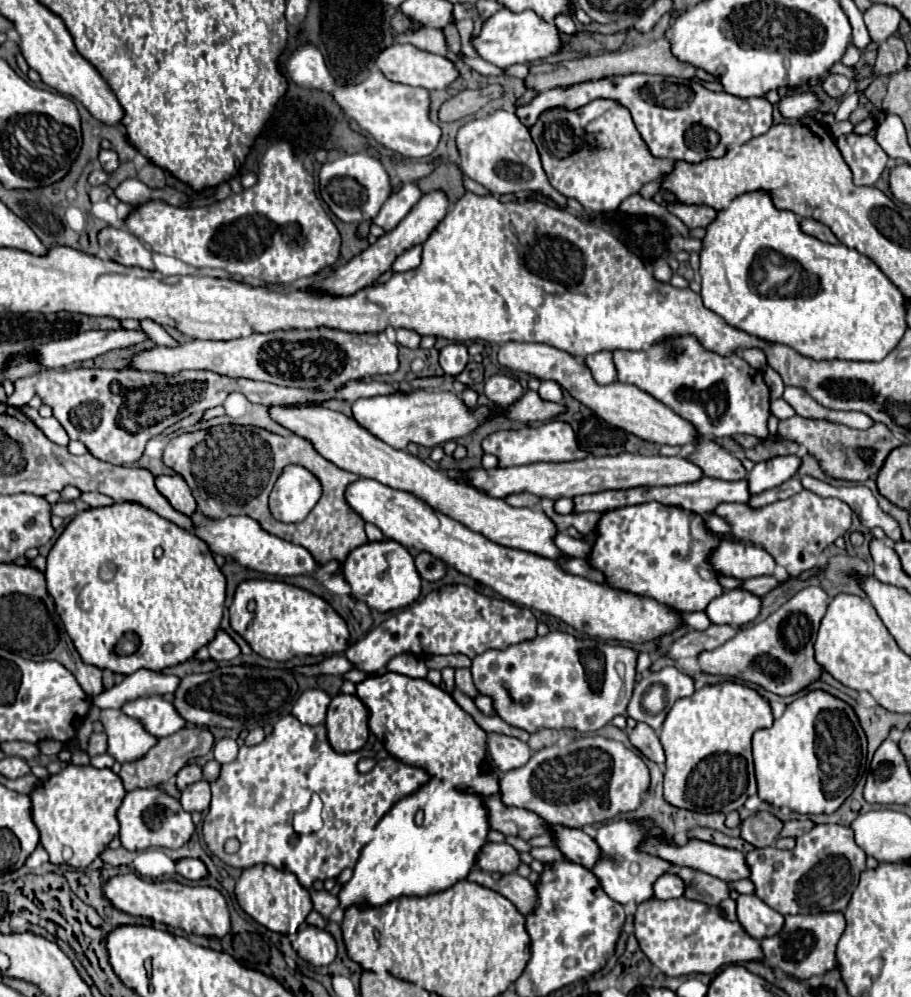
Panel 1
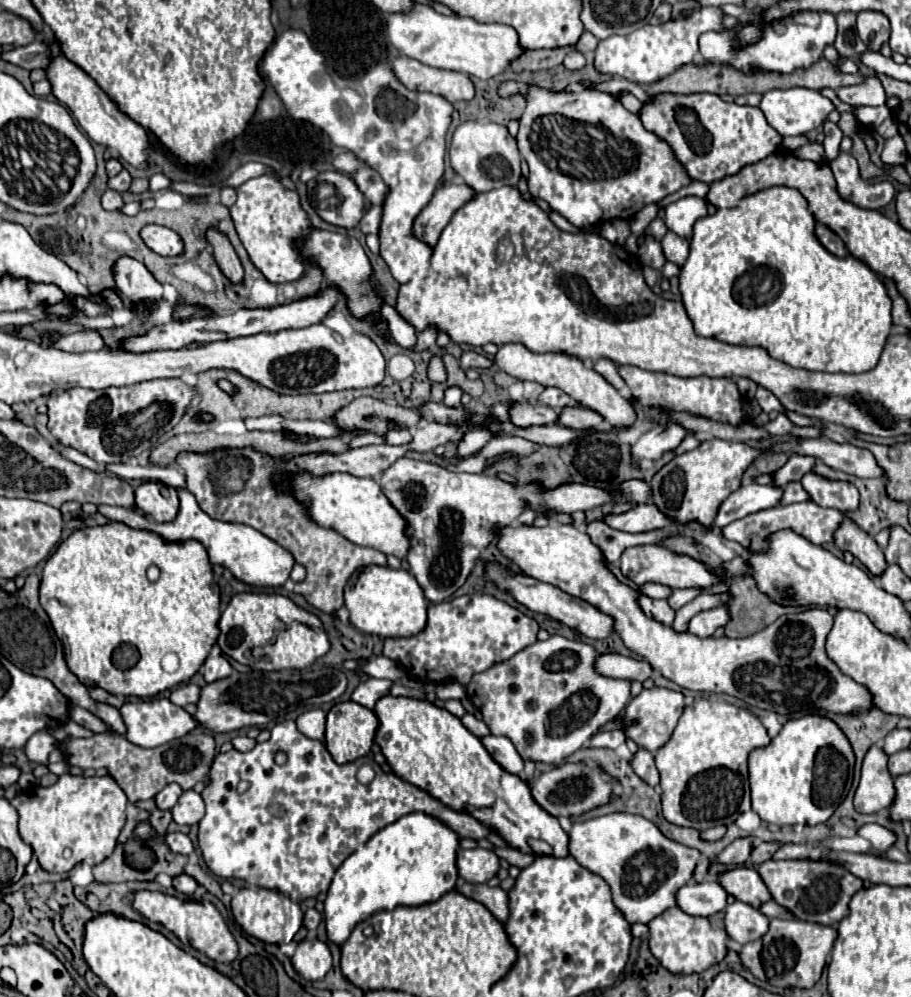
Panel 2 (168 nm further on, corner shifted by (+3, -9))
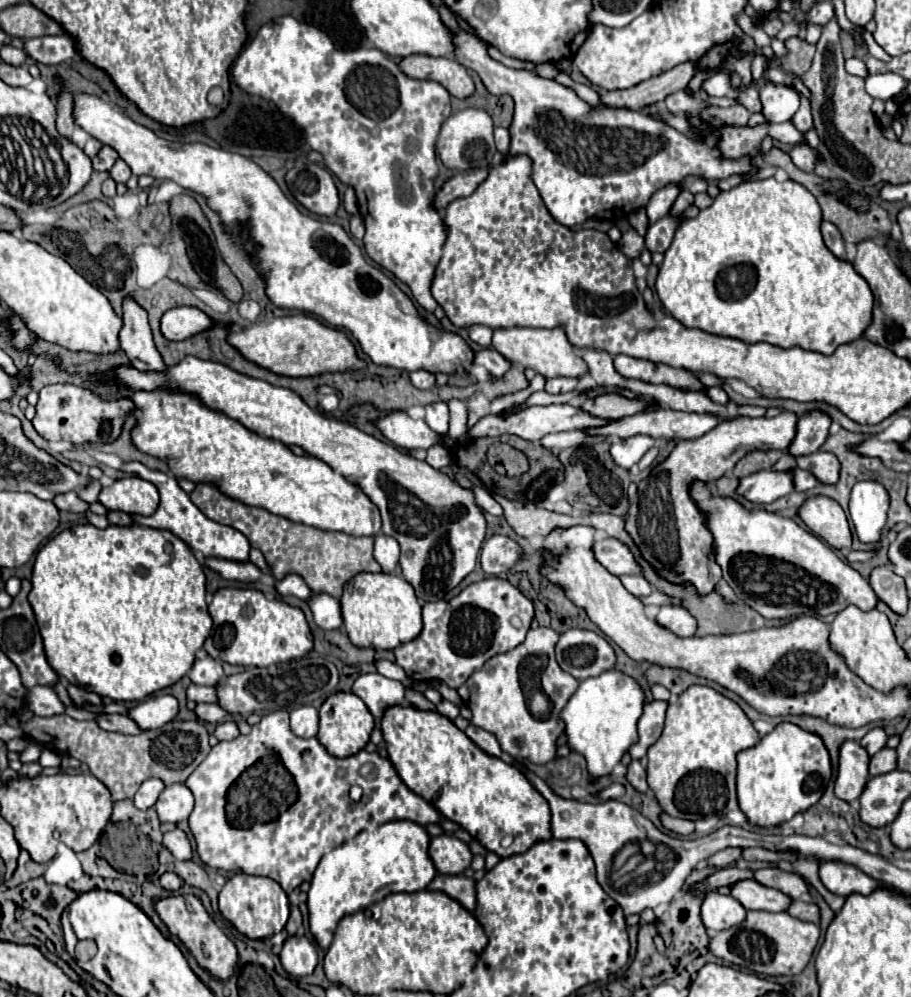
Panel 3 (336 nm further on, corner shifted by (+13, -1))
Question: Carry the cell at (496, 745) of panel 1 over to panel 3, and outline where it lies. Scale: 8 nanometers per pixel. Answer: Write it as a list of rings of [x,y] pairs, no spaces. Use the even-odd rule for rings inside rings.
[[[469,725],[469,727],[465,729],[465,735],[467,735],[477,747],[481,747],[485,753],[495,755],[495,757],[501,757],[503,751],[501,751],[501,747],[499,747],[499,743],[497,743],[497,737],[495,737],[493,733],[489,733],[489,731],[481,729],[481,727]]]

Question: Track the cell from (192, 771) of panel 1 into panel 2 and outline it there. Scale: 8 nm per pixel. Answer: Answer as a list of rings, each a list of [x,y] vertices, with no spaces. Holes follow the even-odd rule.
[[[169,783],[169,785],[155,797],[157,807],[159,807],[159,809],[171,809],[171,807],[177,803],[177,799],[181,797],[181,793],[183,793],[181,785],[177,785],[177,783]]]

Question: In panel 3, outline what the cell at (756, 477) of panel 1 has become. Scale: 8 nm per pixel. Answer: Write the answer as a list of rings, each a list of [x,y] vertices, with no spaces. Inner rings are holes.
[[[809,411],[799,417],[797,437],[793,439],[789,453],[791,455],[809,455],[815,453],[827,439],[831,427],[831,417],[821,411]]]

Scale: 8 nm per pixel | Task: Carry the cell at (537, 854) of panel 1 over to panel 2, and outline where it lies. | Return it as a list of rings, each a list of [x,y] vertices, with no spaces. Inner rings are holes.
[[[513,847],[497,849],[495,853],[497,853],[499,857],[503,857],[503,859],[507,859],[511,865],[515,865],[515,867],[519,867],[519,869],[525,869],[525,867],[529,867],[529,865],[535,861],[535,855],[527,855],[527,853],[521,853],[521,851],[513,849]]]

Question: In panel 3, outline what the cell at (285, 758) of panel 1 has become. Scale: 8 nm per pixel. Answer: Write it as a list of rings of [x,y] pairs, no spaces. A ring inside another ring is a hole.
[[[271,711],[263,715],[263,719],[253,725],[249,735],[239,735],[231,741],[219,741],[205,761],[189,775],[185,783],[195,795],[195,807],[189,815],[189,827],[197,841],[199,857],[205,865],[223,871],[243,871],[249,875],[265,875],[275,879],[285,893],[297,889],[303,881],[313,877],[313,871],[319,859],[329,853],[333,847],[345,843],[345,839],[353,839],[353,835],[361,833],[371,825],[383,825],[389,821],[413,821],[419,825],[439,823],[441,815],[437,809],[413,793],[397,769],[387,757],[379,753],[359,751],[353,757],[337,759],[327,753],[319,741],[303,739],[291,733],[289,729],[289,713],[287,711]],[[267,751],[275,751],[281,757],[281,763],[295,777],[299,799],[295,805],[279,815],[275,821],[253,825],[251,829],[235,829],[229,825],[225,817],[225,795],[231,783],[257,759],[261,759]],[[363,763],[373,763],[377,775],[373,779],[365,779],[359,775],[359,767]],[[339,767],[347,769],[347,777],[339,779],[335,771]],[[359,785],[363,789],[365,801],[351,801],[349,787]]]

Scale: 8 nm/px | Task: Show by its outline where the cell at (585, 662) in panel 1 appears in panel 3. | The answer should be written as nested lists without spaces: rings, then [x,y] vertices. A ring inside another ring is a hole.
[[[531,629],[521,645],[489,659],[481,671],[475,671],[457,689],[463,703],[473,709],[473,725],[493,733],[505,753],[537,765],[549,763],[555,757],[557,737],[561,735],[561,719],[557,715],[579,683],[557,667],[553,659],[555,643],[557,633],[553,629]],[[539,683],[543,693],[539,693]]]

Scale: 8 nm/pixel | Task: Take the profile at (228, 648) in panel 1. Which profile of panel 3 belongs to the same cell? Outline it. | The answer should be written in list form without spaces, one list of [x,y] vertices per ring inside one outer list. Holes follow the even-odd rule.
[[[199,655],[187,675],[191,683],[195,685],[217,685],[223,677],[223,667],[219,659],[213,659],[209,655]]]

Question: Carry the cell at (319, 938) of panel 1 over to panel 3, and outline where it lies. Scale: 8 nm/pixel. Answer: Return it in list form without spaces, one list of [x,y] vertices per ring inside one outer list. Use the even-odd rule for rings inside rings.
[[[301,913],[301,925],[297,927],[297,931],[291,935],[289,933],[289,919],[285,926],[289,936],[289,939],[285,941],[281,953],[279,953],[279,959],[281,959],[281,965],[283,969],[293,975],[293,977],[305,977],[305,975],[311,975],[315,965],[317,965],[317,951],[313,947],[313,943],[303,937],[303,935],[296,935],[299,929],[302,927],[302,913]]]

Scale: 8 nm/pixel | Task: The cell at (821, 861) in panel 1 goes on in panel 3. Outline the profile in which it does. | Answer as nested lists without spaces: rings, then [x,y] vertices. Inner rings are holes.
[[[759,869],[759,871],[755,871],[755,881],[761,883],[761,885],[765,885],[765,887],[773,887],[773,889],[785,891],[793,899],[797,899],[797,897],[809,897],[807,885],[805,885],[803,877],[799,877],[795,871]]]

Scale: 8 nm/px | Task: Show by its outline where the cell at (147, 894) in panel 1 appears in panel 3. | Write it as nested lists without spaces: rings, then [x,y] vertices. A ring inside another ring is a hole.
[[[181,895],[167,897],[167,899],[157,899],[155,909],[157,909],[159,917],[163,919],[163,923],[169,927],[171,935],[177,935],[181,939],[181,943],[189,949],[189,953],[195,957],[195,961],[205,971],[209,971],[219,981],[227,981],[233,975],[233,971],[237,967],[237,961],[239,961],[237,947],[213,923],[213,919],[209,917],[207,911],[203,911],[203,909],[187,909],[185,897],[181,897]]]

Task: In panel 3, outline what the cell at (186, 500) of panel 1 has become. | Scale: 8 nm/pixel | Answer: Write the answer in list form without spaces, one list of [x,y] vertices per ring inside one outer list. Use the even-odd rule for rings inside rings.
[[[123,477],[123,479],[117,479],[111,487],[103,487],[97,501],[101,505],[105,505],[107,509],[111,511],[123,511],[123,513],[129,513],[129,515],[151,515],[155,509],[157,509],[157,499],[159,499],[159,493],[157,493],[157,487],[141,477]]]

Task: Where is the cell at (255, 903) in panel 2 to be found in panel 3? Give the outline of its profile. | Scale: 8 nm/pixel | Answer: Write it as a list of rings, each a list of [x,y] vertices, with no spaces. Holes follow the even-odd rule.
[[[237,873],[219,891],[219,911],[245,937],[267,939],[284,929],[290,916],[290,903],[277,881],[269,877]]]

